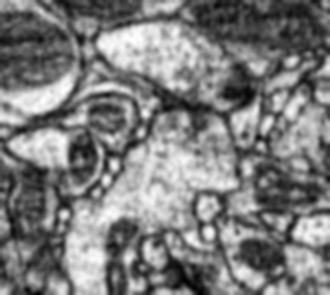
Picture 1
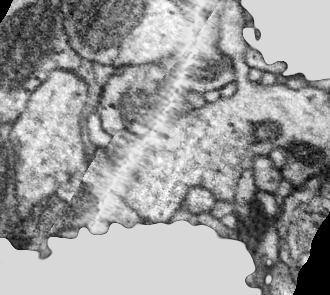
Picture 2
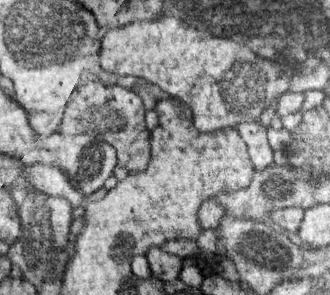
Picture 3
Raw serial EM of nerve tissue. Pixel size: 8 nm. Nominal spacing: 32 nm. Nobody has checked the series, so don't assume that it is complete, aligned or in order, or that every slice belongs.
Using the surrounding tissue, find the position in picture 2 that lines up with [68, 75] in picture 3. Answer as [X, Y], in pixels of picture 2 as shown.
[139, 46]

